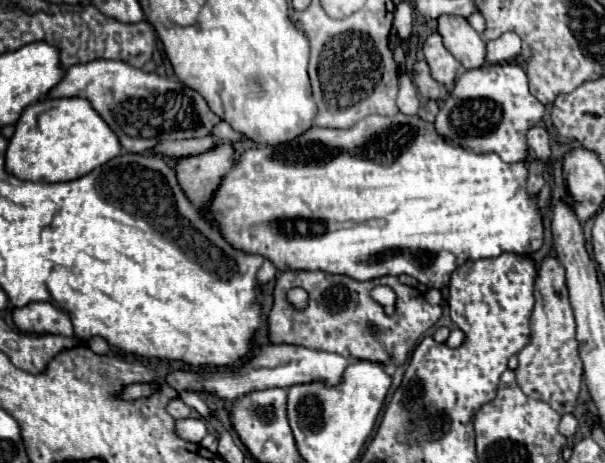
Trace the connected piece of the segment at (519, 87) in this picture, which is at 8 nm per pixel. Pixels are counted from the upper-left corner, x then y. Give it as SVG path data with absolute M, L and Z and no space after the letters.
M484 64L456 78L452 94L436 114L434 128L450 144L458 144L476 154L494 152L504 162L516 164L528 158L526 132L542 120L544 110L544 104L530 94L528 78L520 64Z

